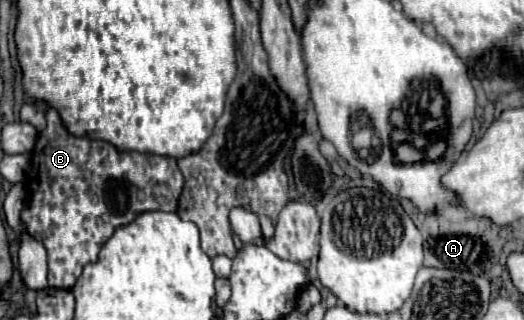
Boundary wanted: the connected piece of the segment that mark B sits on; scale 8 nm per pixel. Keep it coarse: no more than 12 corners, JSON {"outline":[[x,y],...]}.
{"outline":[[48,109],[20,213],[72,289],[112,233],[176,211],[172,157],[70,135]]}

